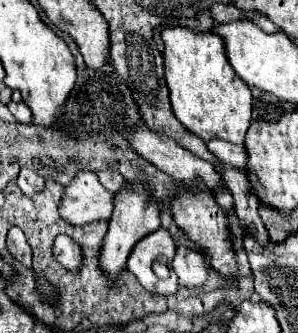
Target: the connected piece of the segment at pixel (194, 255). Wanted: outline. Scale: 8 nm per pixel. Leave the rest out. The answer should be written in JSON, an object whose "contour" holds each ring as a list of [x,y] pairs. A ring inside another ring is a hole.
{"contour":[[[179,245],[177,255],[173,259],[173,269],[179,277],[179,285],[185,287],[201,287],[207,281],[207,261],[205,255],[197,249]]]}

